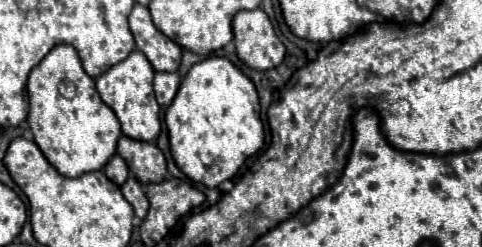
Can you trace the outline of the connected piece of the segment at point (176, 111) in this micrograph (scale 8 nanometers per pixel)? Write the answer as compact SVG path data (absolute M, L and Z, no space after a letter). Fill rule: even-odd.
M212 56L190 68L166 110L170 150L178 168L208 188L230 180L248 156L264 146L264 128L254 82L228 58Z

